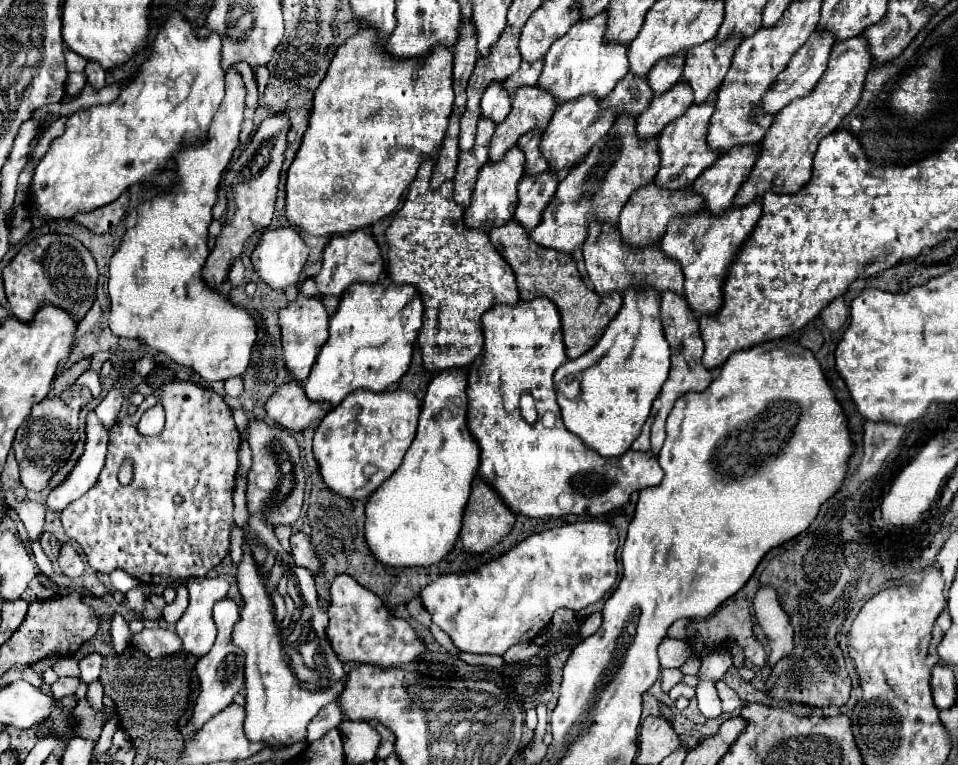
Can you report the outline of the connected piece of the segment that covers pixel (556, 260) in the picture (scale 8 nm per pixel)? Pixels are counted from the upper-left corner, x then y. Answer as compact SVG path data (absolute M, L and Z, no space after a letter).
M511 219L507 225L491 229L489 241L499 251L499 255L511 265L517 277L521 301L547 297L557 305L561 315L561 327L563 327L563 343L569 359L577 359L601 339L605 327L613 321L613 317L619 313L623 305L623 297L619 293L617 297L609 297L609 301L601 301L601 297L597 297L593 289L589 289L581 281L581 275L571 255L535 245L533 241L529 241L529 233L515 219Z

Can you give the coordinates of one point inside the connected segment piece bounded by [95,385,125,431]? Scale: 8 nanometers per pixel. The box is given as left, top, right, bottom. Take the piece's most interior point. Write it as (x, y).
(107, 411)

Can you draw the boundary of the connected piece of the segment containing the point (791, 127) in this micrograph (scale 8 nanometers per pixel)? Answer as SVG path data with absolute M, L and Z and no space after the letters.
M853 37L853 41L841 41L841 45L833 45L827 71L813 91L781 109L769 133L759 141L759 157L750 176L741 183L731 207L745 207L757 201L765 191L797 193L805 187L813 173L813 155L819 141L833 133L841 125L843 117L849 115L851 109L859 103L869 67L869 51L863 37Z

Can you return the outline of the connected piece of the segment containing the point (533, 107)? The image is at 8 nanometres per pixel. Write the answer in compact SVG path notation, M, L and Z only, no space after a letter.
M521 87L511 99L511 113L495 129L489 143L489 163L497 163L529 131L545 131L553 117L553 101L535 87Z

